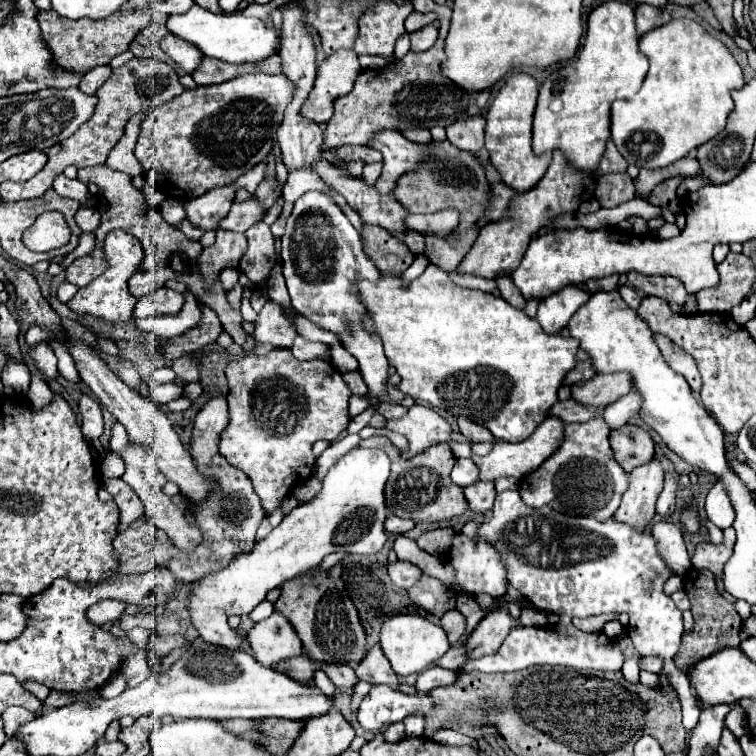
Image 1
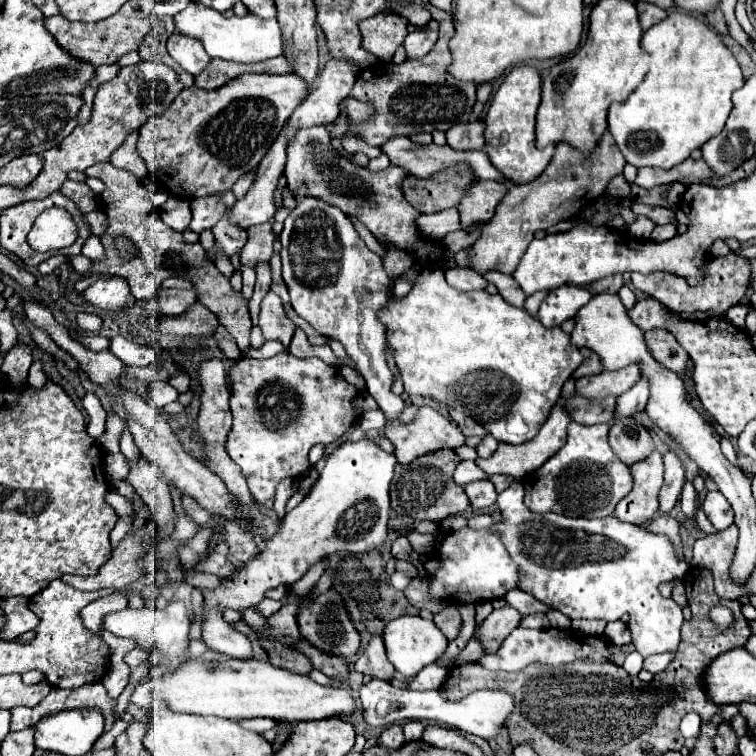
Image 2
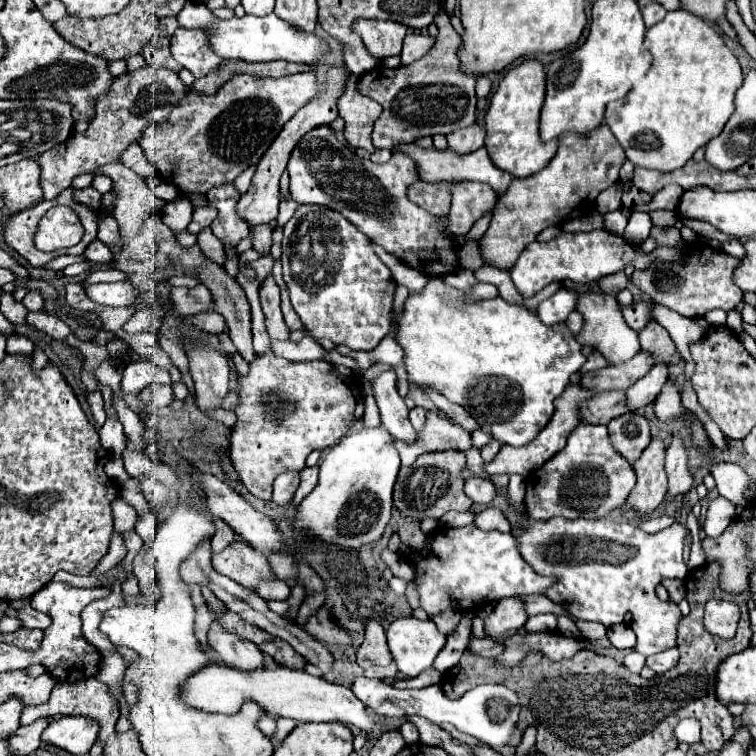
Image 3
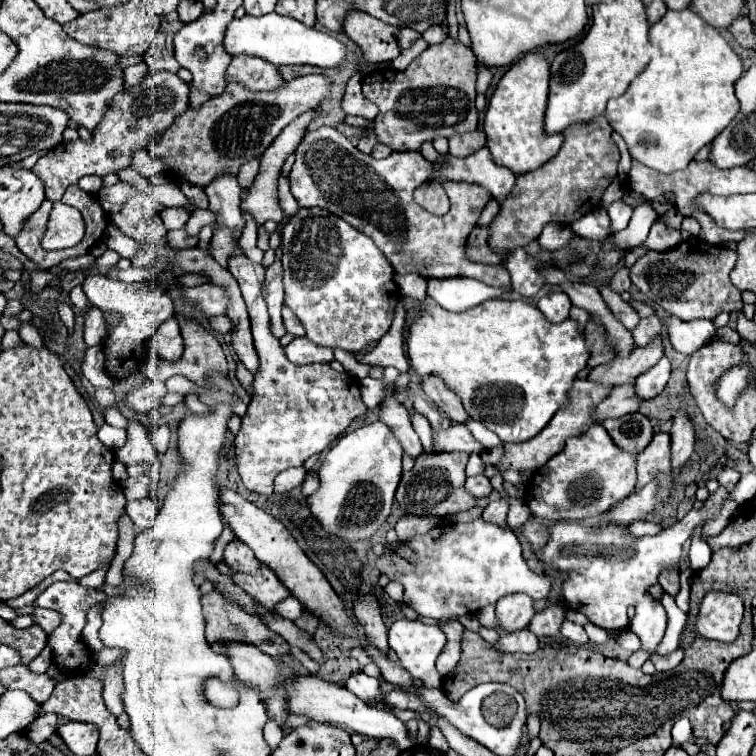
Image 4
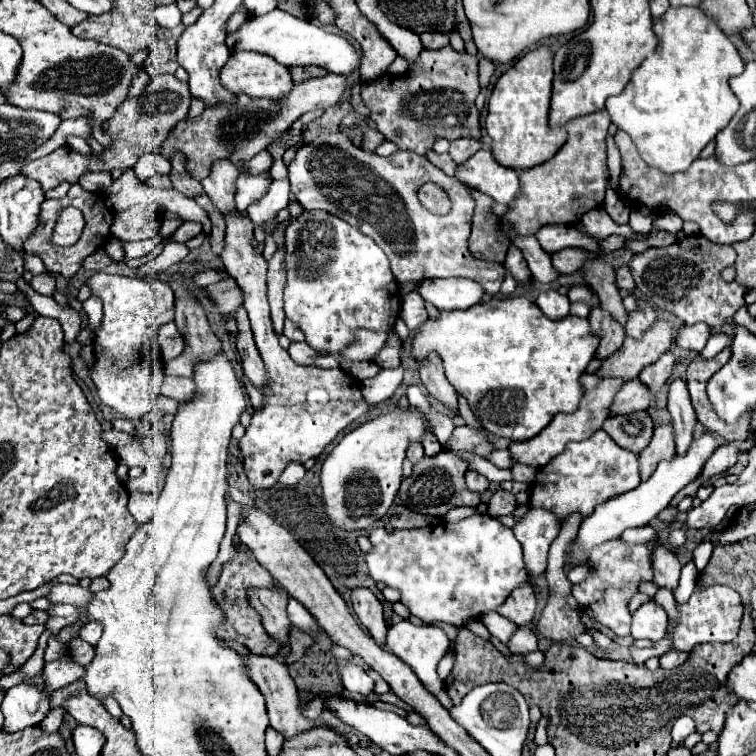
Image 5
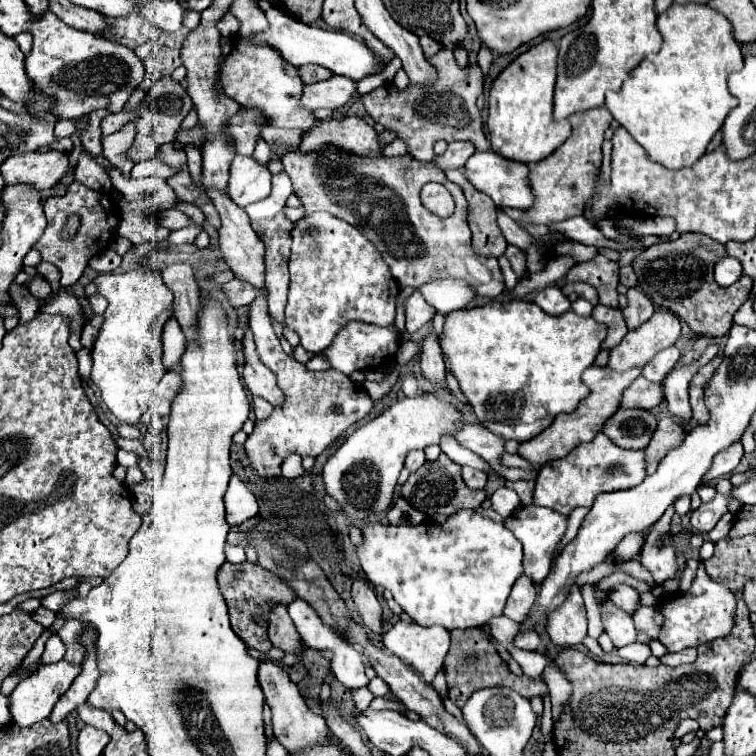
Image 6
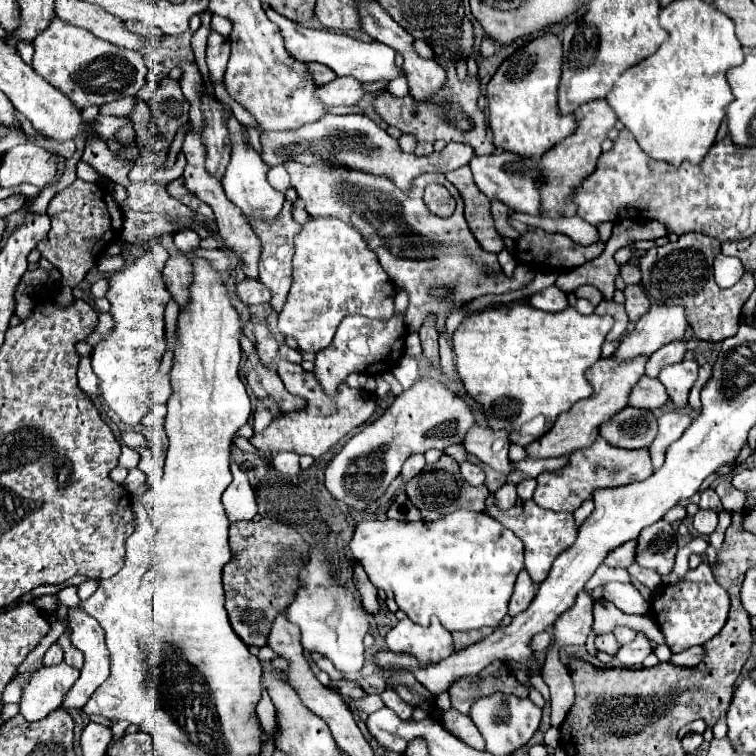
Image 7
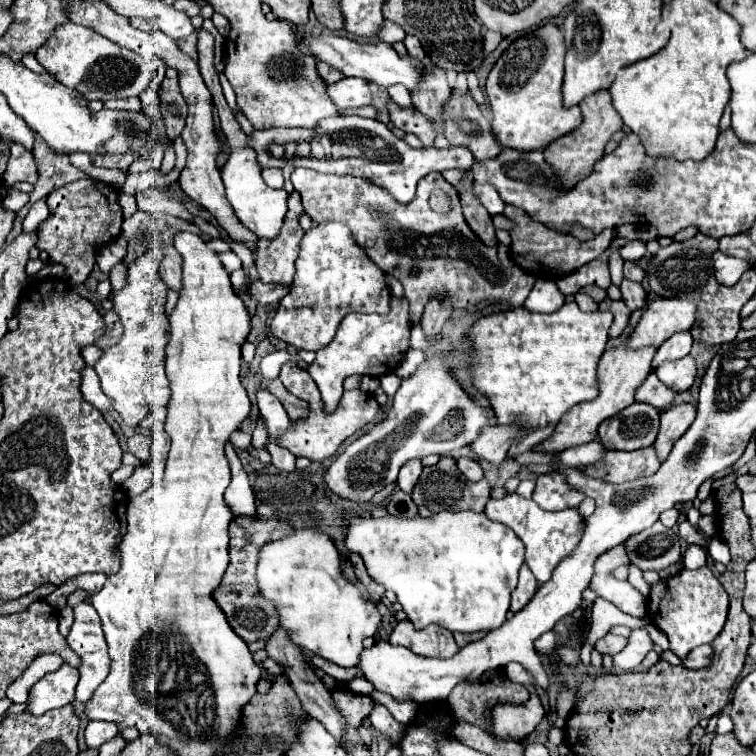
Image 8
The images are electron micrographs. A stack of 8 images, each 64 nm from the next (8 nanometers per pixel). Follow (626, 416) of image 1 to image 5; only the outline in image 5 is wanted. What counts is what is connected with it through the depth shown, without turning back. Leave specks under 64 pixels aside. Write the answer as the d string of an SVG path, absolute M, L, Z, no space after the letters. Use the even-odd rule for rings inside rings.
M664 352L660 358L658 358L658 362L654 362L652 366L648 366L648 368L644 368L642 372L640 372L640 382L642 384L646 384L646 388L650 388L652 392L658 392L666 382L668 382L668 378L670 378L670 374L672 374L672 368L674 368L674 354L672 352Z

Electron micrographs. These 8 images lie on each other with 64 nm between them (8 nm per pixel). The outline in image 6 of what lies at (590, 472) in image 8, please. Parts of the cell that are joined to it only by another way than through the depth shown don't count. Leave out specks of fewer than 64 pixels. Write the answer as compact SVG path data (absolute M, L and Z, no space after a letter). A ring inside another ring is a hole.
M602 432L594 440L578 444L566 458L548 462L540 468L534 488L534 504L552 508L568 516L576 506L592 506L600 492L616 492L632 488L646 478L646 462L642 450L618 448Z

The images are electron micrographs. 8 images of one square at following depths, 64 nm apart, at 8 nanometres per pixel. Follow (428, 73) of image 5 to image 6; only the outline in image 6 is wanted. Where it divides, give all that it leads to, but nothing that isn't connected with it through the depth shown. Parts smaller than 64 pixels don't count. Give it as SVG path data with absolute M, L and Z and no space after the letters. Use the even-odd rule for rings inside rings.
M442 48L438 54L428 56L426 60L438 72L436 84L428 84L428 88L420 88L420 84L408 84L406 90L398 90L392 82L386 82L384 86L360 96L366 112L374 118L374 122L396 132L396 138L400 138L408 146L408 152L420 162L430 162L434 158L432 148L436 140L470 140L476 150L488 150L490 144L486 144L480 110L476 108L476 98L482 94L484 86L480 68L476 64L460 68L452 50L448 48Z

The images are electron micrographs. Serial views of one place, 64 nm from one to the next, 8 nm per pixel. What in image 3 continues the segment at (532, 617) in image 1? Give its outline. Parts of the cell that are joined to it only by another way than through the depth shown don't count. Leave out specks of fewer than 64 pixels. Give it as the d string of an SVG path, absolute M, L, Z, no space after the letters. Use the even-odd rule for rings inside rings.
M538 614L528 618L528 624L524 624L528 632L554 632L556 630L556 616L554 614Z

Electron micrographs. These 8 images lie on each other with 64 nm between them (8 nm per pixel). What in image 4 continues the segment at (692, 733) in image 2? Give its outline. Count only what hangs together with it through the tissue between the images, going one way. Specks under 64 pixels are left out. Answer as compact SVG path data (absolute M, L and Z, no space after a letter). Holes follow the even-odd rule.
M678 720L672 728L672 738L674 738L674 744L680 746L684 742L690 742L694 740L698 744L698 738L694 738L694 728L692 728L692 722L690 720Z

